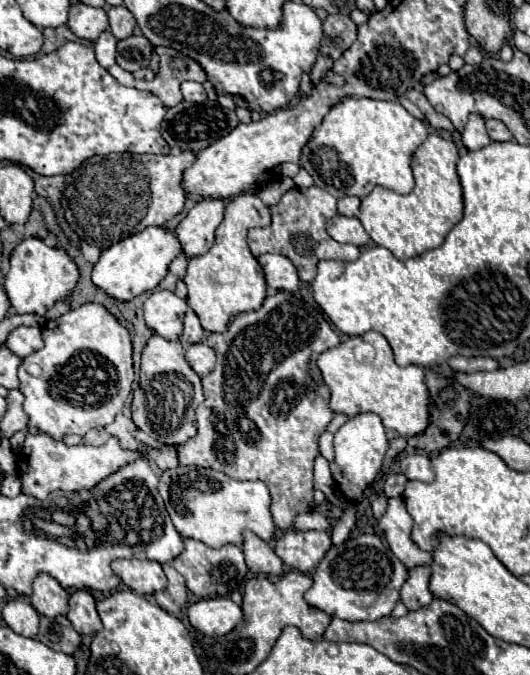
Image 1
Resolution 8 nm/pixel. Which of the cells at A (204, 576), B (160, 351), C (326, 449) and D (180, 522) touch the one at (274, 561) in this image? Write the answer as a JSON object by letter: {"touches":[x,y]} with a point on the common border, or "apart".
{"A":{"touches":[244,560]},"B":"apart","C":"apart","D":{"touches":[256,535]}}

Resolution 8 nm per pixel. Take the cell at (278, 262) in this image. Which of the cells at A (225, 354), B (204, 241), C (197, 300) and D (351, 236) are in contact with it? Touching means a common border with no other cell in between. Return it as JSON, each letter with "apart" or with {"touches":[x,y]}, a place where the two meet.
{"A":{"touches":[284,291]},"B":"apart","C":{"touches":[263,274]},"D":"apart"}

